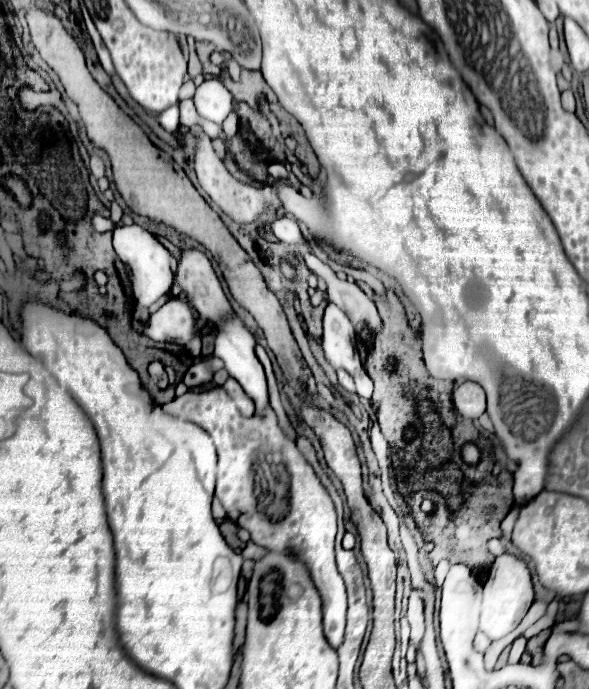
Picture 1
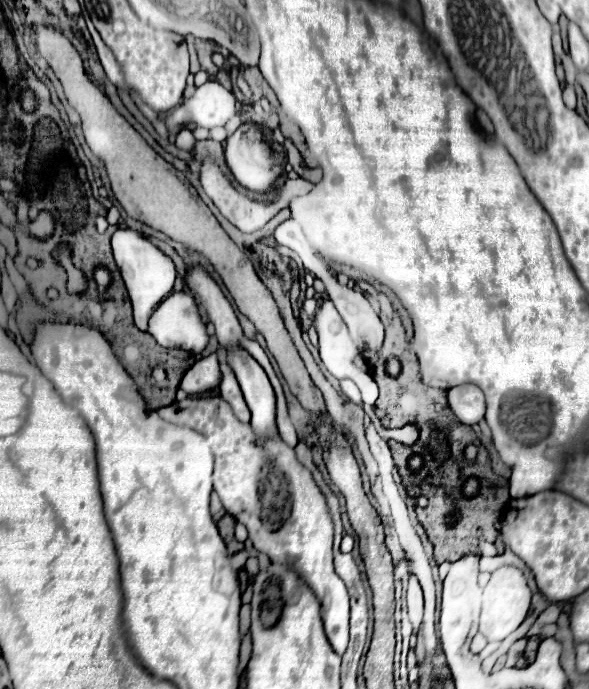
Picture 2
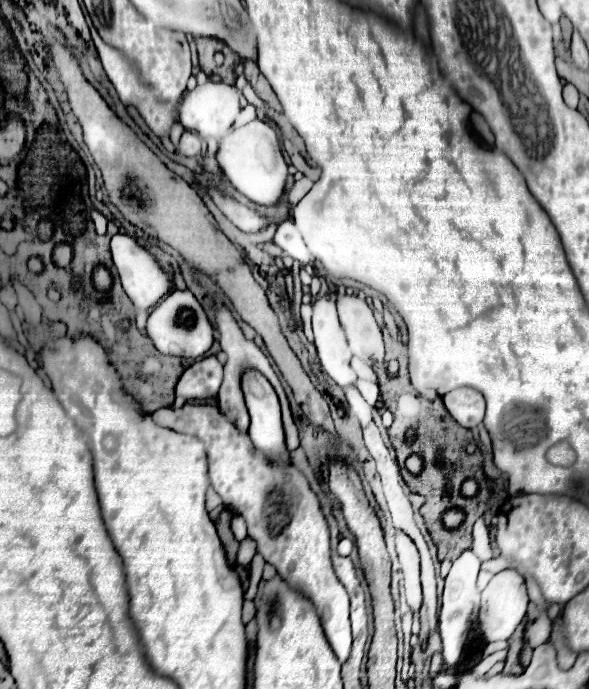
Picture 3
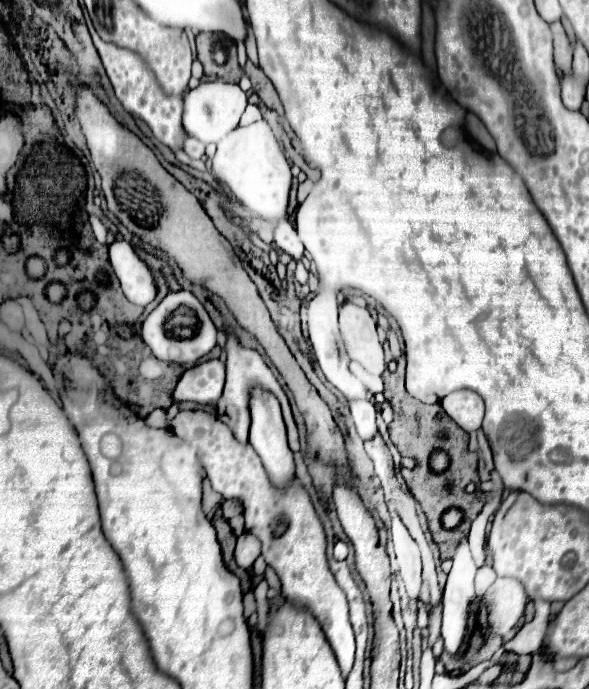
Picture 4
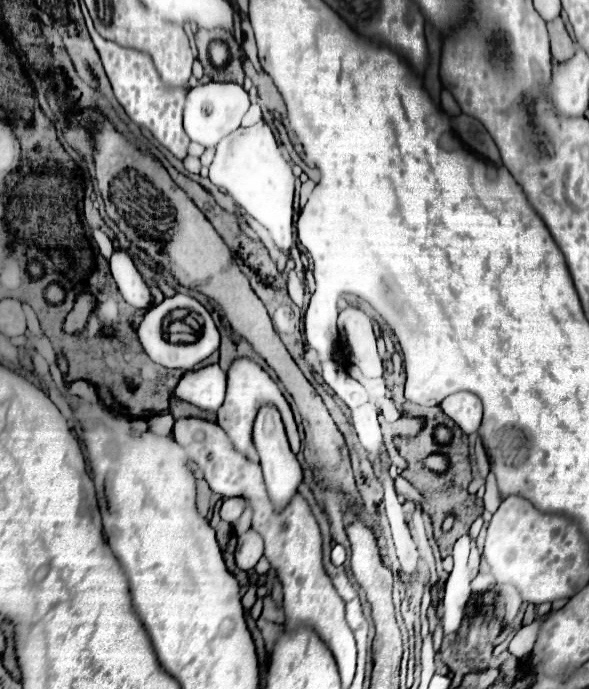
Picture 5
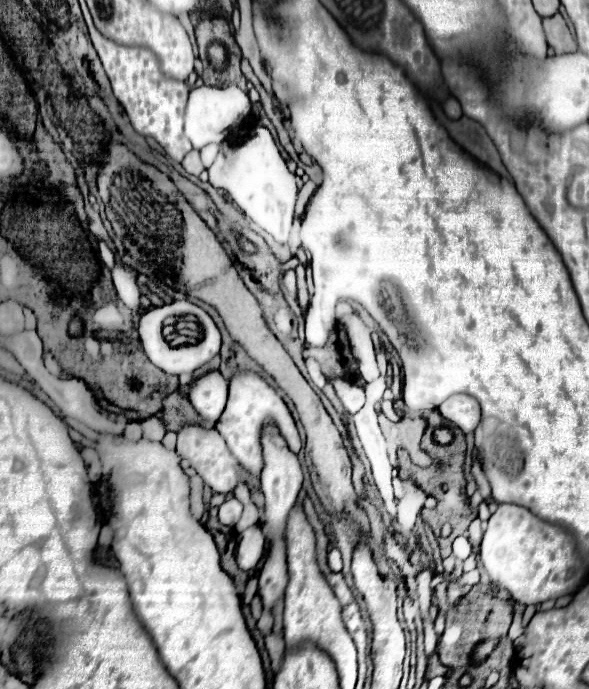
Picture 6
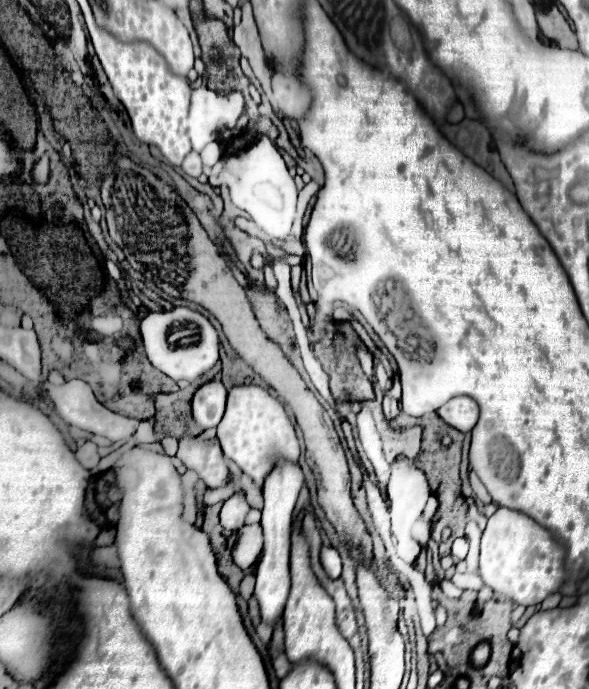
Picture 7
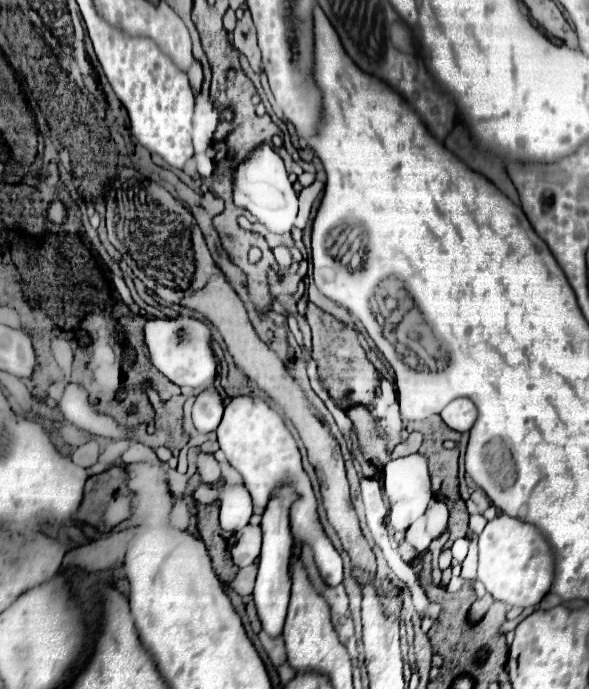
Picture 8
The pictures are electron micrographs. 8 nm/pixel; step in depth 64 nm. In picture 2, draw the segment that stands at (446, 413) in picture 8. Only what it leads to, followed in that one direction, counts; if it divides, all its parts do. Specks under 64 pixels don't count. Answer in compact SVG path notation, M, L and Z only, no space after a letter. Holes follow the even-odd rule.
M462 384L462 386L450 388L448 406L454 412L454 416L466 426L478 424L486 412L484 394L478 386L472 386L472 384Z

